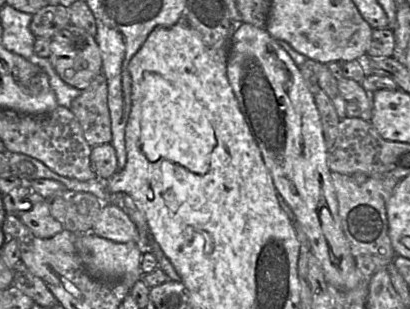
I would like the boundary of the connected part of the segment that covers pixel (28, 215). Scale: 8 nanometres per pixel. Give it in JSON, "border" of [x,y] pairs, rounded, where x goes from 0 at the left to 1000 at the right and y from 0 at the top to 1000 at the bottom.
{"border":[[[80,618],[68,638],[63,673],[49,686],[46,706],[95,770],[129,767],[156,741],[151,722],[122,693],[112,641]]]}

